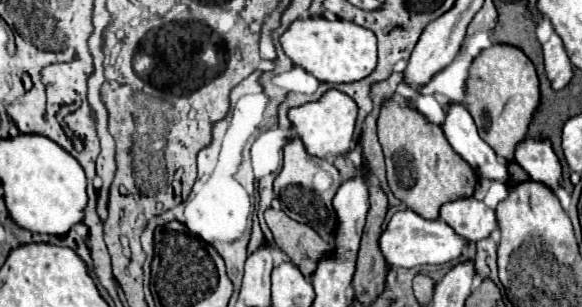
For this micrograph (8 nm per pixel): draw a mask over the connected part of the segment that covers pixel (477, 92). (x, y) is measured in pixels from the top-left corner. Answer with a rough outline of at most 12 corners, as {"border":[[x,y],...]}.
{"border":[[519,48],[473,60],[467,110],[505,162],[529,136],[541,94]]}

